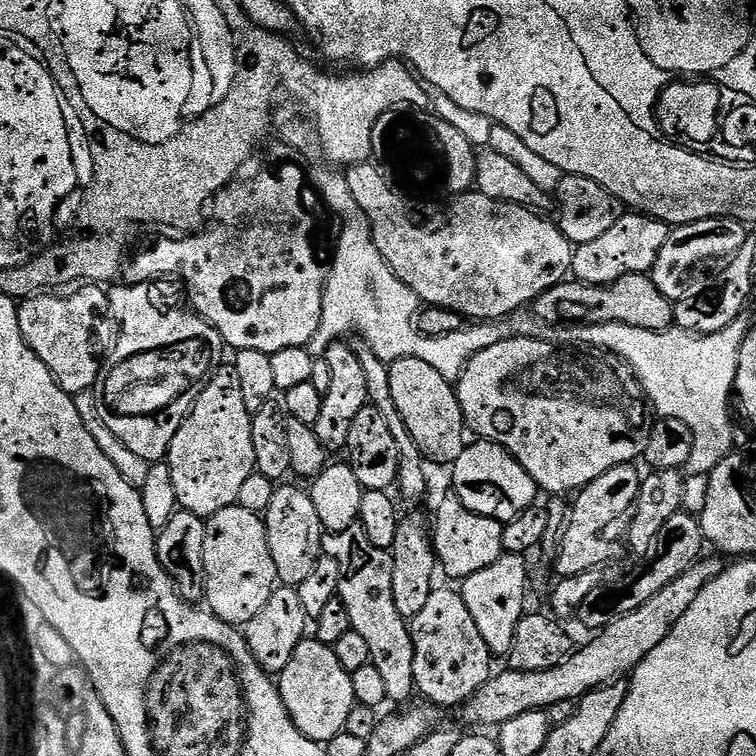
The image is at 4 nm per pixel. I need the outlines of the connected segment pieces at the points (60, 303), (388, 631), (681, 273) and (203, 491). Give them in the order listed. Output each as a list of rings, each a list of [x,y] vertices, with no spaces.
[[[84,286],[67,294],[32,296],[18,308],[18,326],[22,330],[22,338],[48,367],[58,386],[62,386],[62,390],[73,398],[83,392],[92,392],[100,379],[102,360],[99,355],[96,357],[92,331],[96,328],[96,311],[108,304],[108,296],[104,292],[107,291],[100,286]]]
[[[359,522],[341,532],[329,532],[322,541],[323,555],[338,561],[342,570],[338,598],[350,614],[352,631],[362,634],[366,646],[372,651],[372,663],[382,673],[386,681],[388,700],[408,700],[414,696],[414,646],[409,621],[398,614],[394,606],[394,578],[392,577],[392,558],[385,549],[374,546],[366,538]]]
[[[713,216],[710,220],[699,220],[693,224],[681,224],[669,231],[666,242],[658,254],[651,270],[652,281],[658,290],[662,290],[665,298],[673,302],[680,300],[684,295],[680,292],[680,285],[686,282],[688,271],[695,264],[703,260],[716,260],[719,256],[731,258],[750,238],[749,225],[743,220],[733,220],[730,216]]]
[[[235,366],[217,368],[168,447],[166,463],[183,511],[207,518],[236,504],[246,478],[256,471],[251,425],[252,413],[242,394],[238,370]]]

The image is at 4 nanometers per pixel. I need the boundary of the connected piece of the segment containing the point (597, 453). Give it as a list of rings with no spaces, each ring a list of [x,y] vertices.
[[[513,334],[507,340],[498,342],[478,354],[474,354],[471,360],[464,365],[464,372],[455,385],[455,389],[456,397],[460,403],[460,409],[464,415],[465,425],[471,431],[473,428],[477,432],[475,434],[477,437],[506,449],[521,464],[526,472],[534,478],[537,489],[541,493],[552,492],[548,494],[564,494],[560,492],[569,492],[569,494],[575,494],[590,482],[594,482],[594,478],[602,478],[602,474],[606,474],[606,470],[614,470],[614,466],[618,466],[619,464],[631,464],[639,461],[643,457],[644,451],[646,450],[646,442],[648,441],[648,429],[650,427],[648,412],[650,416],[650,408],[646,403],[644,388],[638,382],[634,370],[630,370],[628,363],[622,358],[615,356],[613,352],[603,352],[601,348],[589,348],[587,346],[559,348],[558,345],[551,344],[548,340],[535,340],[534,337],[528,335]]]

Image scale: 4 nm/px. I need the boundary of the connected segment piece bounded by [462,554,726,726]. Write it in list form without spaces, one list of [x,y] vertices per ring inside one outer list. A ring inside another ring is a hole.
[[[711,555],[697,560],[690,570],[674,578],[670,586],[662,586],[662,590],[654,594],[654,598],[646,598],[646,602],[642,602],[642,606],[638,606],[633,612],[615,617],[593,635],[596,637],[589,644],[582,645],[580,652],[579,648],[573,651],[558,666],[533,672],[497,671],[492,679],[487,680],[470,699],[464,701],[462,711],[465,722],[499,726],[510,722],[510,718],[518,718],[518,714],[547,710],[554,706],[554,702],[579,701],[590,690],[631,677],[646,654],[650,654],[650,650],[654,650],[654,646],[658,646],[658,642],[662,642],[662,638],[670,634],[678,618],[682,618],[686,610],[690,610],[700,591],[724,572],[725,561],[719,555]]]

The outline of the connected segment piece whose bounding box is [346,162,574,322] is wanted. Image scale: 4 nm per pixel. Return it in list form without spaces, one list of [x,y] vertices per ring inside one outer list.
[[[372,162],[353,164],[346,175],[354,202],[367,216],[380,253],[386,258],[390,270],[425,305],[459,312],[472,322],[500,322],[511,317],[519,308],[531,305],[546,290],[565,283],[572,270],[574,245],[564,236],[551,219],[543,220],[539,211],[517,204],[498,202],[486,194],[469,190],[457,195],[445,212],[432,216],[423,224],[416,216],[404,213],[404,200],[388,185],[388,180]]]

